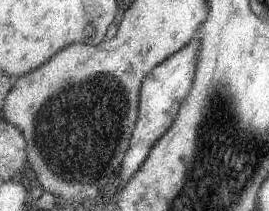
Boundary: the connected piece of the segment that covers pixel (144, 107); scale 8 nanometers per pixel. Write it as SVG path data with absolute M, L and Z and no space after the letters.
M193 36L187 45L173 53L171 57L167 57L159 65L154 66L151 72L145 76L143 84L140 86L139 116L136 118L136 124L133 125L129 148L124 154L124 160L121 161L118 170L117 180L120 181L118 189L125 185L128 178L140 168L145 157L152 150L152 146L164 136L164 132L172 125L181 101L187 97L189 89L192 88L192 82L195 80L196 56L199 50L200 42Z

